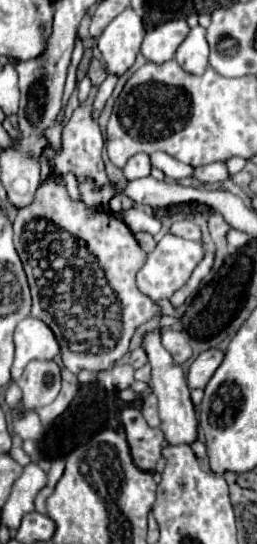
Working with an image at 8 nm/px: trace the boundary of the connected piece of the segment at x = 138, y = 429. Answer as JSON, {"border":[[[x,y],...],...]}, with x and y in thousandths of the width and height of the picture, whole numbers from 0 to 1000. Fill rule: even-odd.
{"border":[[[490,748],[467,759],[467,774],[490,792],[521,855],[553,866],[599,866],[623,829],[638,822],[638,796],[623,785],[568,781],[568,770],[529,748]]]}

